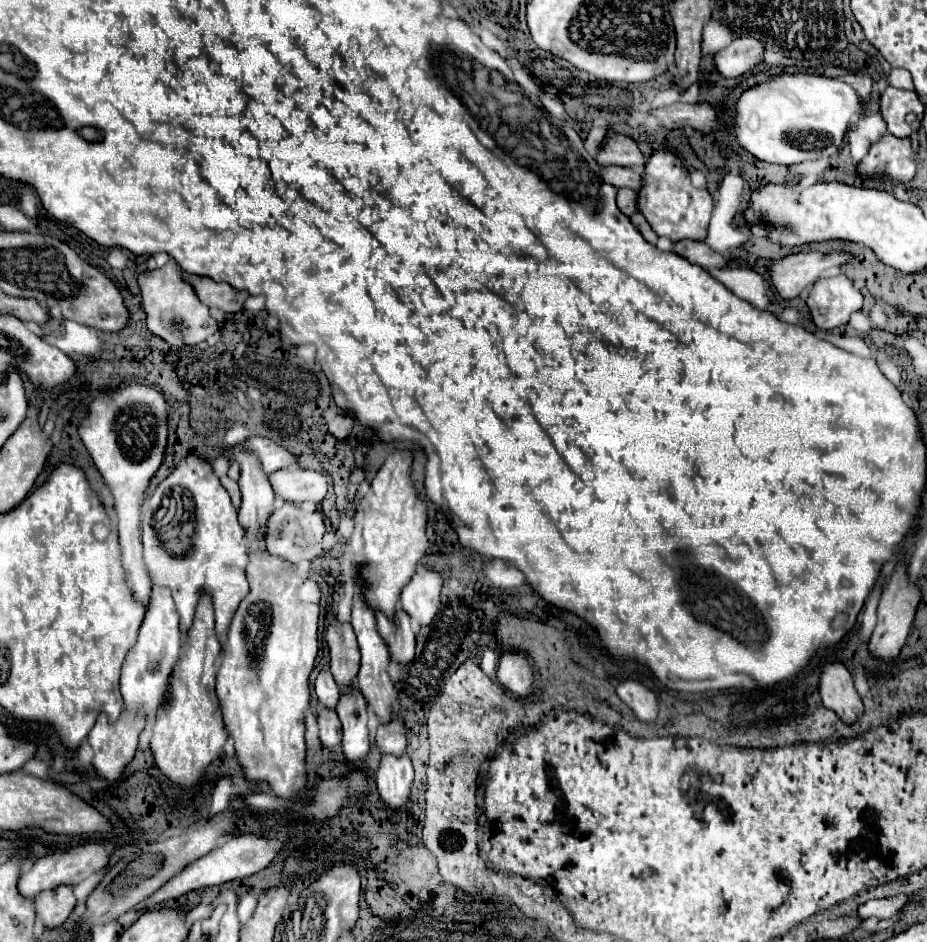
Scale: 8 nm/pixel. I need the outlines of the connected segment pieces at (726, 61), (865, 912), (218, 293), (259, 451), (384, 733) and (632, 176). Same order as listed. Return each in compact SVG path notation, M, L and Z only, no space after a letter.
M738 37L728 47L714 53L716 71L722 77L740 77L748 69L760 63L760 53L764 51L762 43L752 37Z
M896 895L890 899L872 899L864 905L860 905L858 909L858 917L860 919L868 919L868 917L878 917L878 919L888 919L892 917L900 907L904 907L908 903L906 895Z
M188 277L188 283L194 287L198 299L208 305L210 309L222 311L222 313L238 313L244 307L244 301L250 297L246 291L236 291L228 283L216 283L208 277Z
M250 437L248 441L244 441L238 447L252 449L260 457L260 463L268 475L278 469L286 469L298 461L298 457L294 453L290 453L286 447L282 447L276 441L266 439L266 437Z
M398 715L388 725L378 725L376 745L380 747L380 753L402 755L406 751L406 729Z
M618 165L602 167L602 179L604 179L604 183L610 183L614 187L628 187L634 191L638 191L642 185L640 173L628 169L628 167L618 167Z

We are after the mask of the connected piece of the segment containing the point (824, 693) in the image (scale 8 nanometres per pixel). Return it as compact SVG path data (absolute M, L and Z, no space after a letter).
M826 663L818 685L824 707L836 711L844 723L852 723L864 711L862 699L854 689L850 671L842 663Z

